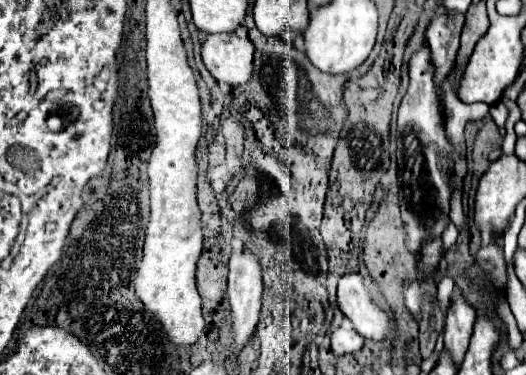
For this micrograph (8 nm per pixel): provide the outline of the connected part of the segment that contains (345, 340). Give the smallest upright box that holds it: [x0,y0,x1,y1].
[331,328,365,356]

